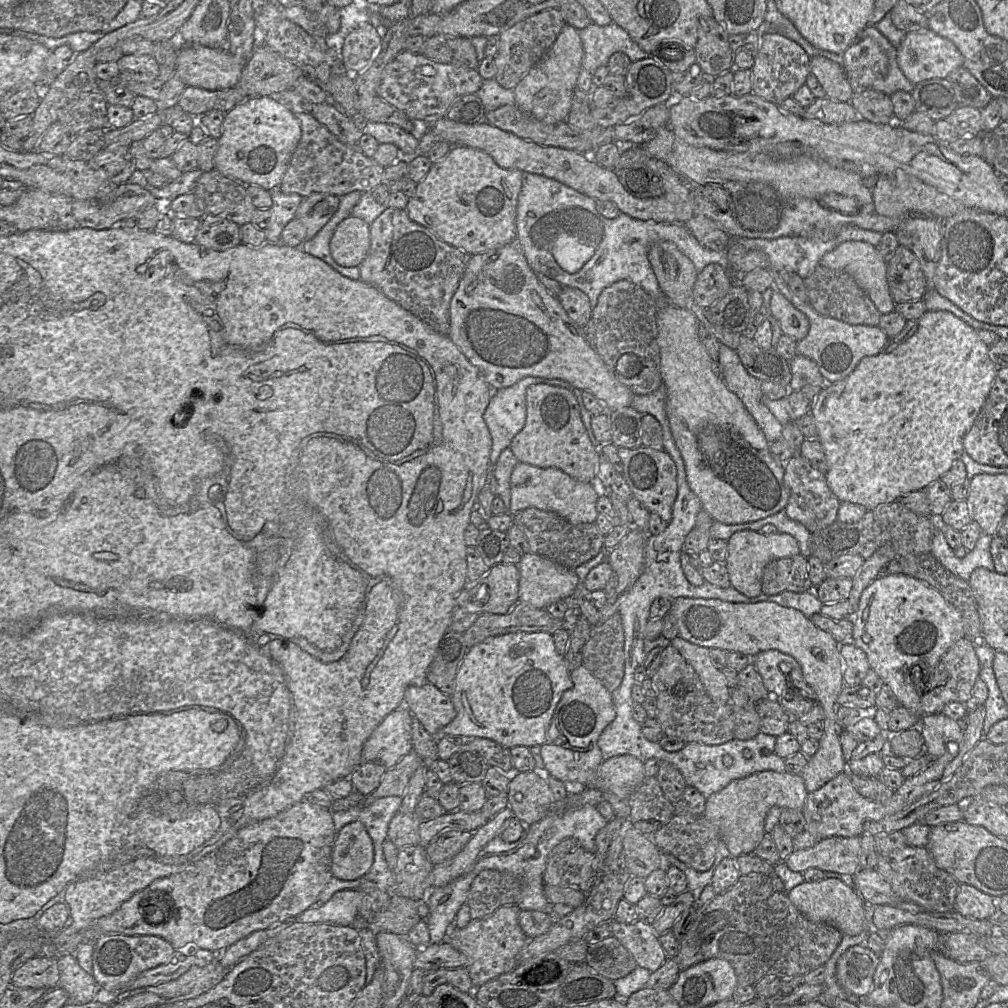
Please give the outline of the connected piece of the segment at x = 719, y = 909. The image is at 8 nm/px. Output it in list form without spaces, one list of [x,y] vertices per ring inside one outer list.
[[[751,873],[741,875],[728,890],[698,905],[696,919],[681,939],[679,952],[674,958],[681,971],[712,958],[727,960],[735,971],[738,984],[754,985],[766,975],[780,978],[805,975],[825,965],[842,937],[843,934],[833,926],[815,923],[803,916],[792,904],[788,894],[774,890],[770,875]]]

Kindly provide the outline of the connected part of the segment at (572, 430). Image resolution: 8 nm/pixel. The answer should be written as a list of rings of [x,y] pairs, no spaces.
[[[545,383],[533,384],[526,391],[526,422],[509,448],[519,462],[540,468],[558,468],[576,480],[602,489],[596,478],[600,451],[591,442],[581,419],[578,402],[569,389]]]

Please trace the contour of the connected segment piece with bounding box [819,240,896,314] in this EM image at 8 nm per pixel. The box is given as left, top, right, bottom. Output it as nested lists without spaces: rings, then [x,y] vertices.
[[[859,240],[845,241],[826,253],[821,258],[819,265],[842,270],[850,274],[881,314],[888,314],[895,309],[896,303],[890,294],[887,281],[887,263],[878,252],[876,246]]]

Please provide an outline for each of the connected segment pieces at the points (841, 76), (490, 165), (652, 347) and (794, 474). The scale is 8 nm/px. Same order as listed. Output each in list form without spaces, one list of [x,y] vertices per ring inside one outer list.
[[[814,56],[810,60],[810,71],[826,92],[826,97],[839,102],[850,102],[853,90],[843,67],[824,57]]]
[[[453,145],[448,154],[433,163],[426,177],[417,183],[416,192],[405,208],[409,218],[422,225],[443,242],[470,255],[503,247],[517,240],[517,206],[523,185],[523,172],[502,168],[484,151]]]
[[[619,280],[604,288],[592,311],[596,331],[595,350],[610,374],[634,395],[647,395],[662,386],[657,344],[658,311],[656,301],[628,280]]]
[[[796,454],[784,464],[784,485],[789,492],[789,499],[784,510],[787,516],[812,533],[823,529],[837,520],[841,501],[830,490],[825,474],[813,468],[810,463]]]

